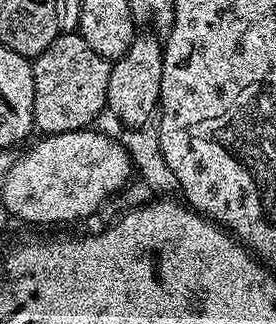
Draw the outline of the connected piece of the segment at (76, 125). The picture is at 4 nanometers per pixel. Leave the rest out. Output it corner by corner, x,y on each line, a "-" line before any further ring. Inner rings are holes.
62,32
40,55
33,57
34,65
34,126
39,133
55,136
61,132
80,132
91,127
90,124
101,112
107,111
108,78
111,61
105,60
77,32

